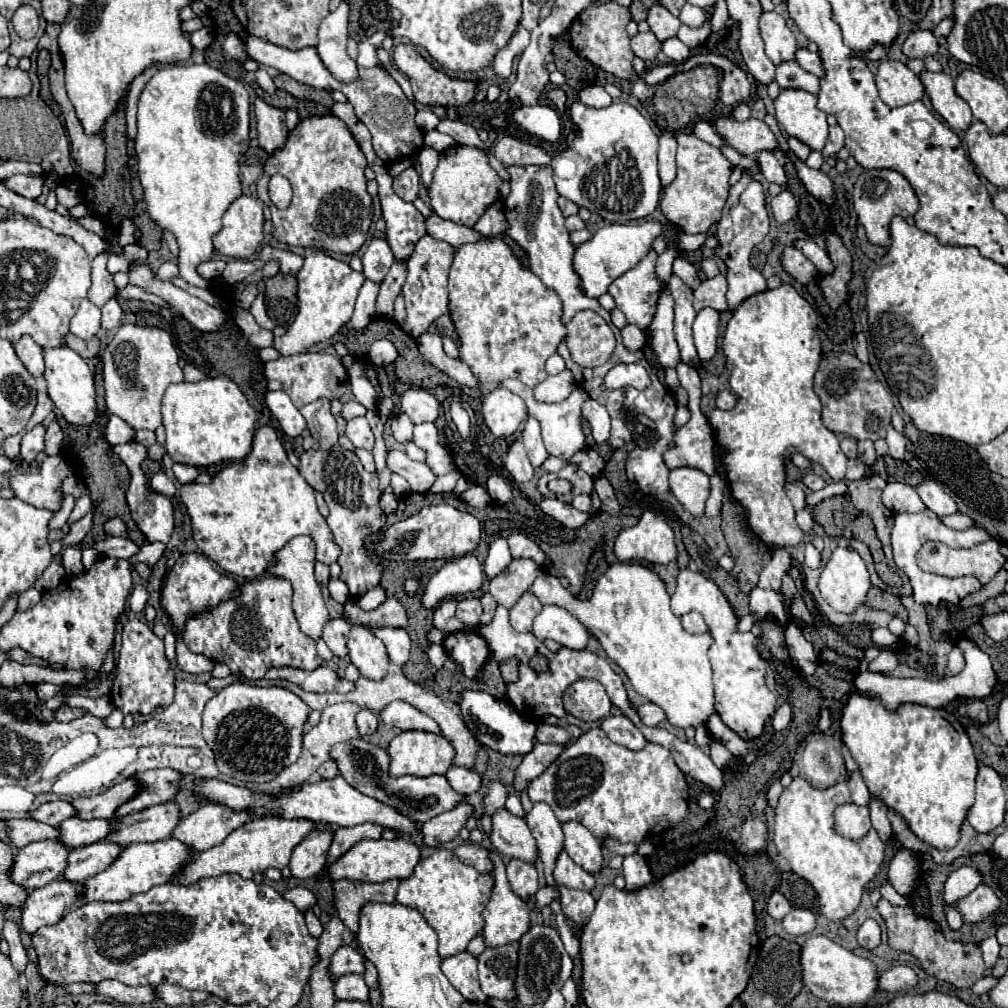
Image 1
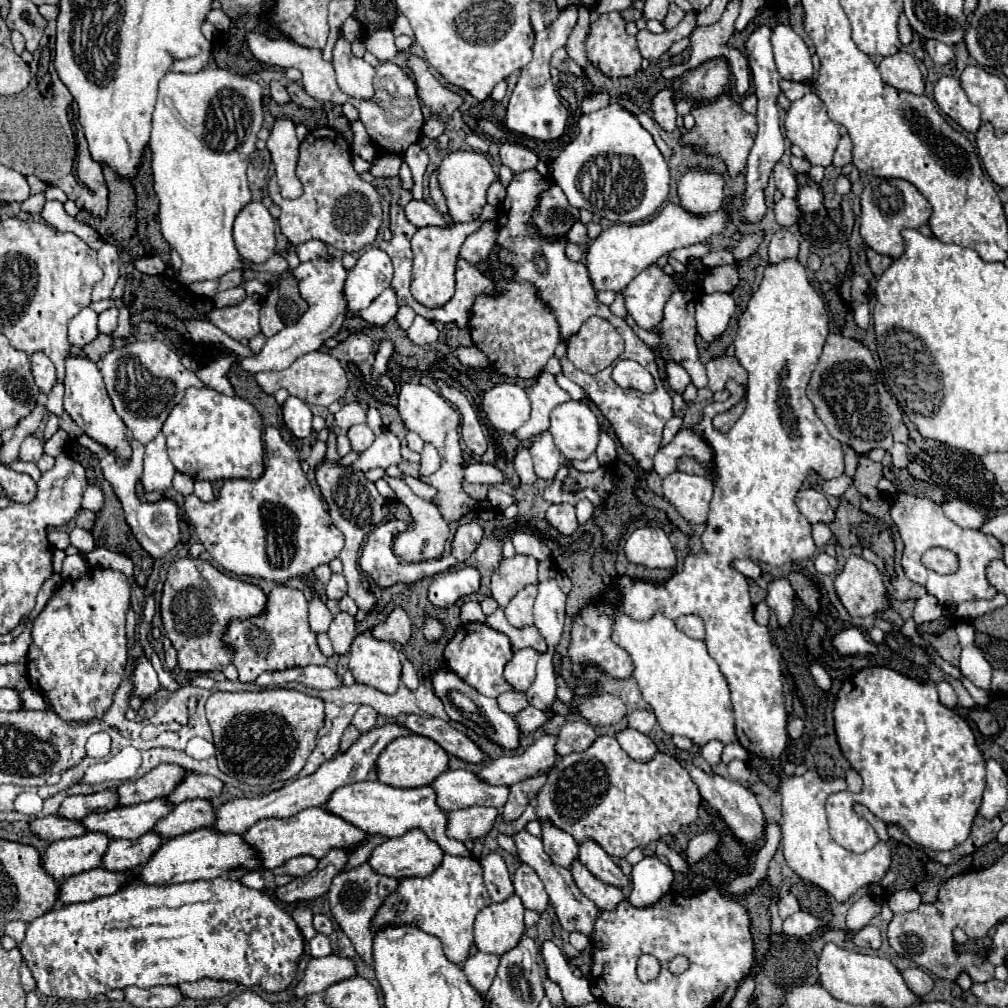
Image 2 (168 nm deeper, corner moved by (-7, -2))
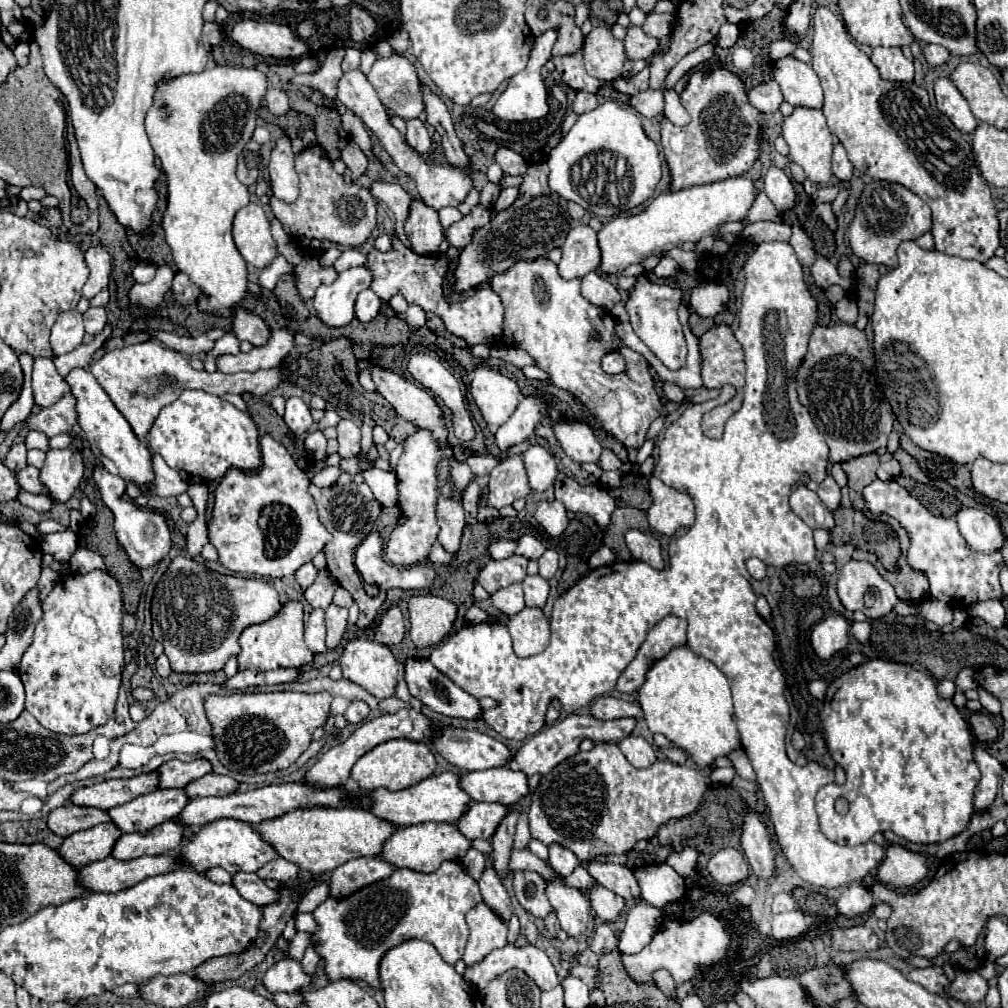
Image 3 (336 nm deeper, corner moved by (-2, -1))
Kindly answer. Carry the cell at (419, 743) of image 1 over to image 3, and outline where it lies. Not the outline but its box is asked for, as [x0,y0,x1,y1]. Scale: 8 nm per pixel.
[351,740,437,790]

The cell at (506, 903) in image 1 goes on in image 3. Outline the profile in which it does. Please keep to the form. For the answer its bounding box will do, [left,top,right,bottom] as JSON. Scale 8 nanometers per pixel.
[463,902,507,966]

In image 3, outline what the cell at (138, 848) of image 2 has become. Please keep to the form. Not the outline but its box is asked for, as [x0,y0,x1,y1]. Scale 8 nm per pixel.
[111,820,183,860]

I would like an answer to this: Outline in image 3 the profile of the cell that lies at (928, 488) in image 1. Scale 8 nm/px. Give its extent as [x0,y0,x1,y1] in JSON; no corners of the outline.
[955,508,1003,552]

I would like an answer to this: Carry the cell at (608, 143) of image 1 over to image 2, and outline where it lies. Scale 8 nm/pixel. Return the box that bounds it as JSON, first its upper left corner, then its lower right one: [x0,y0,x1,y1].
[552,101,668,223]

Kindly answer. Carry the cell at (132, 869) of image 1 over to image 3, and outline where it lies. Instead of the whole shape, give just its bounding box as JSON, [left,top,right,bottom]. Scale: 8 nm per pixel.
[175,818,277,874]

